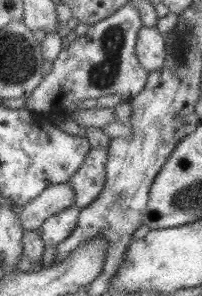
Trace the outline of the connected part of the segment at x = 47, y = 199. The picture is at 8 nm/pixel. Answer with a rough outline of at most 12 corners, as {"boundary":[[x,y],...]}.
{"boundary":[[69,182],[46,187],[22,206],[21,226],[36,229],[72,206]]}

